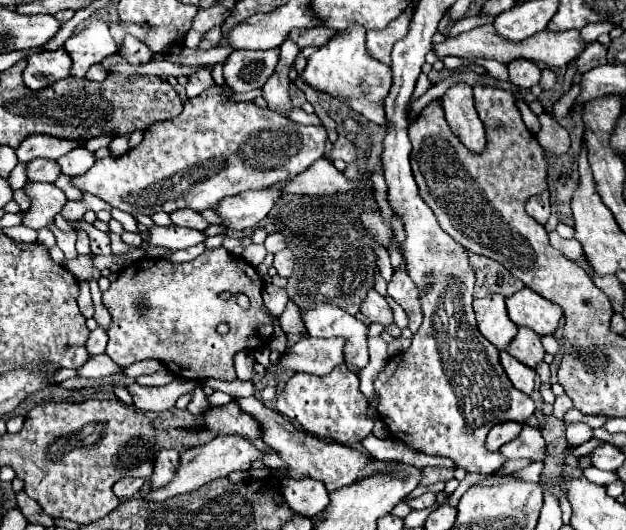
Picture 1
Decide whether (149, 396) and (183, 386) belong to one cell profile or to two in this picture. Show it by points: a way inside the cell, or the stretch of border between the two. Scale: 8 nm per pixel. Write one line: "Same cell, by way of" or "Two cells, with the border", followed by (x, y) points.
Same cell, by way of (166, 395)

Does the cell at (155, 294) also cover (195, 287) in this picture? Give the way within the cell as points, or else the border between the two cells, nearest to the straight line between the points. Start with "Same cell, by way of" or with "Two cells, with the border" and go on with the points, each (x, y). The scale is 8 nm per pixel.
Same cell, by way of (177, 293)

